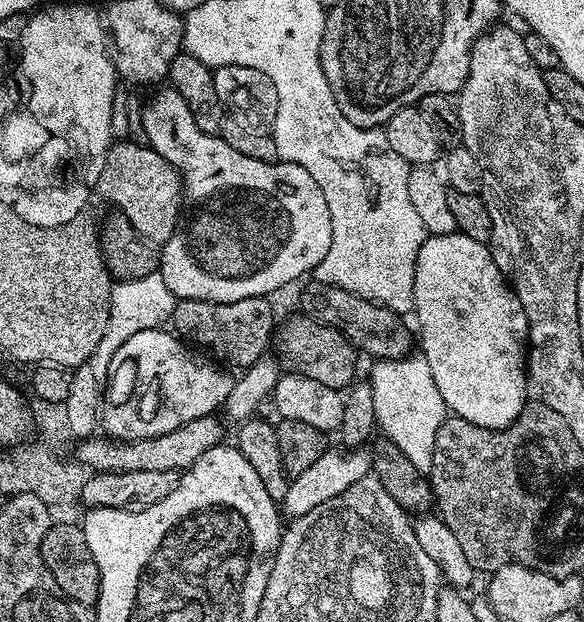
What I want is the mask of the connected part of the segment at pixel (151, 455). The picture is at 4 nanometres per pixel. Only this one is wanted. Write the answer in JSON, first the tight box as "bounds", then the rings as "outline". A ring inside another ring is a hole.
{"bounds":[73,414,223,474],"outline":[[[206,414],[197,420],[180,422],[173,432],[165,432],[152,438],[133,438],[130,440],[112,440],[110,437],[92,436],[84,438],[73,451],[74,457],[91,472],[124,474],[125,472],[173,472],[188,470],[209,448],[220,445],[223,438],[222,417]]]}

